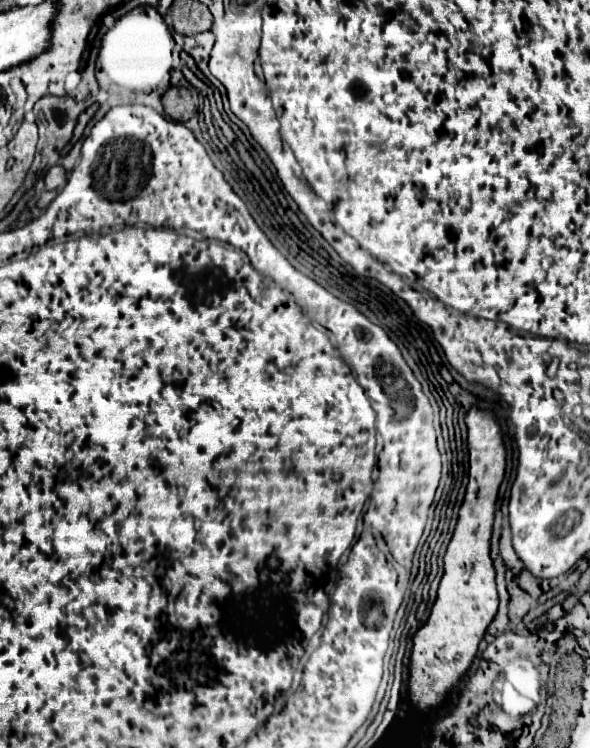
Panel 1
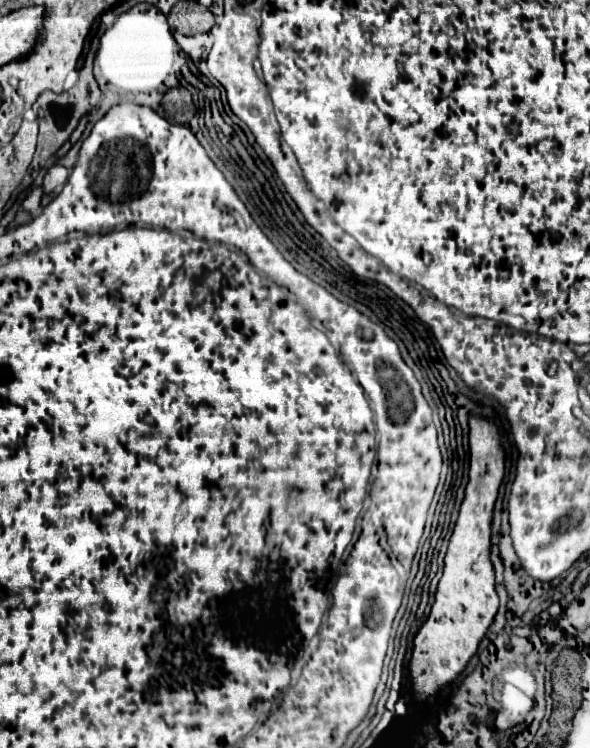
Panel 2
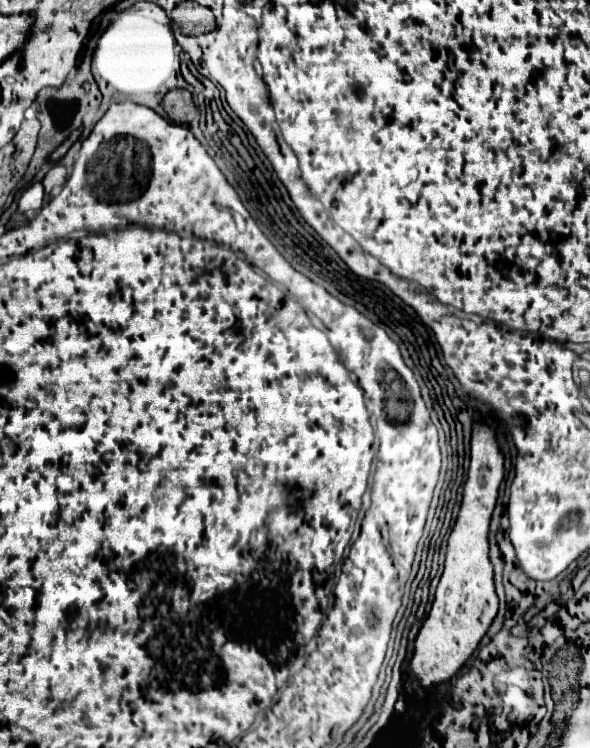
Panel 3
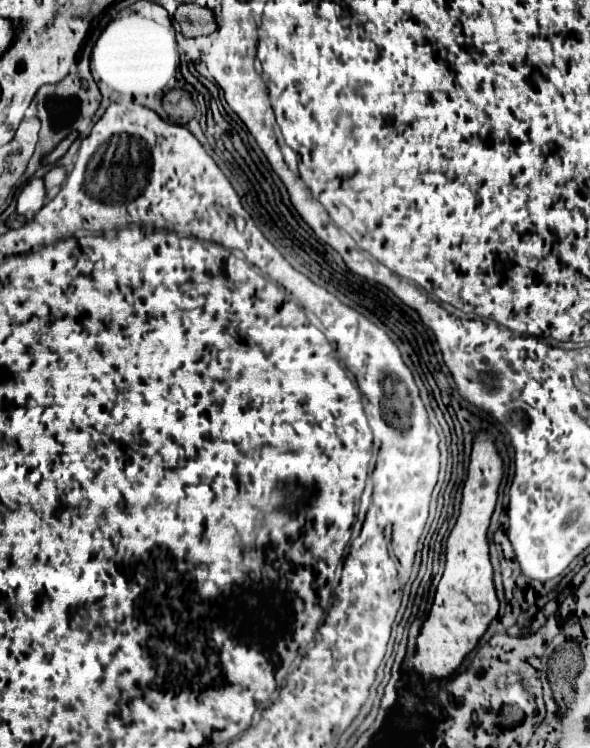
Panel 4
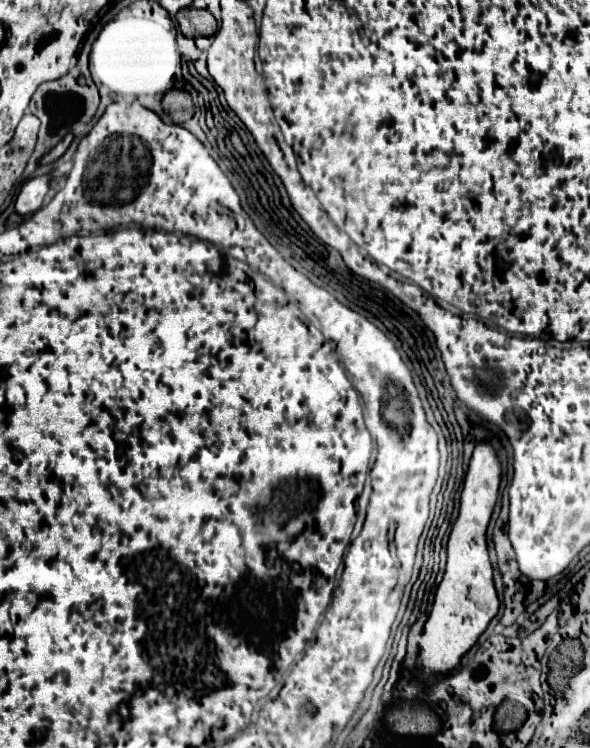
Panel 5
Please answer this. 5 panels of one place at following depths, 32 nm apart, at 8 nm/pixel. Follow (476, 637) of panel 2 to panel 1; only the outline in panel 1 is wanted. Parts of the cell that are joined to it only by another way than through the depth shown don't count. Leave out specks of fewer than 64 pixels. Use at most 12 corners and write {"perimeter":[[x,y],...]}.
{"perimeter":[[466,416],[470,478],[410,698],[438,706],[498,610],[490,534],[506,450]]}

